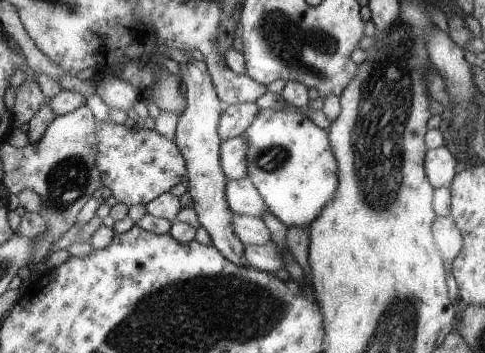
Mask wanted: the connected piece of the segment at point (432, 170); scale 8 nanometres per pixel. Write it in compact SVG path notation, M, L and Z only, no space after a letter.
M447 145L427 149L424 167L430 183L437 189L449 187L459 172L459 163Z

